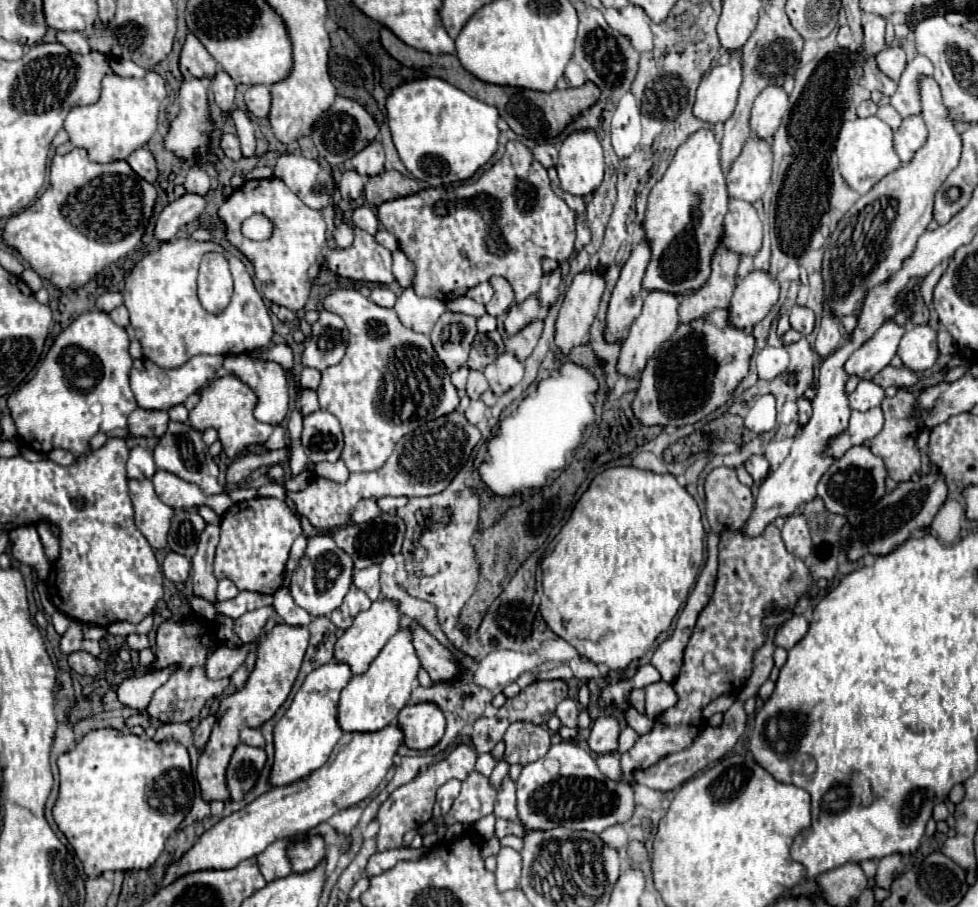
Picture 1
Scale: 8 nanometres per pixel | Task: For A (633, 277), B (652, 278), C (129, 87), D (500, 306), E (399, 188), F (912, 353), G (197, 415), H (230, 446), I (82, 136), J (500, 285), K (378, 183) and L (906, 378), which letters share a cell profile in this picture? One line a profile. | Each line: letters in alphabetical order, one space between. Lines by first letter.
A
B
C I
D J
E K
F
G H
L

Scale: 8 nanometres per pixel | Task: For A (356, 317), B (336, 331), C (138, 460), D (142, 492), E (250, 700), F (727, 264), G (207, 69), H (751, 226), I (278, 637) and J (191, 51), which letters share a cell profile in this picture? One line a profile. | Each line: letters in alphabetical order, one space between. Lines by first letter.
A
B
C
D
E I
F
G J
H

